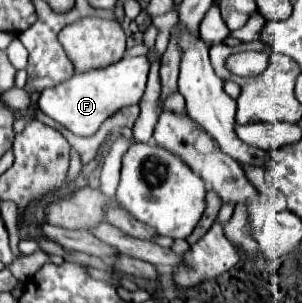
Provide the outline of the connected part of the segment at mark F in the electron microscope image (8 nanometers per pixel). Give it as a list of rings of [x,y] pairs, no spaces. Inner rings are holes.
[[[123,57],[121,61],[109,65],[107,69],[75,73],[71,79],[63,81],[57,87],[45,89],[39,97],[39,109],[43,115],[57,121],[61,127],[79,137],[91,137],[101,127],[101,123],[111,117],[115,111],[127,105],[139,103],[145,93],[149,73],[149,59],[141,57]]]

